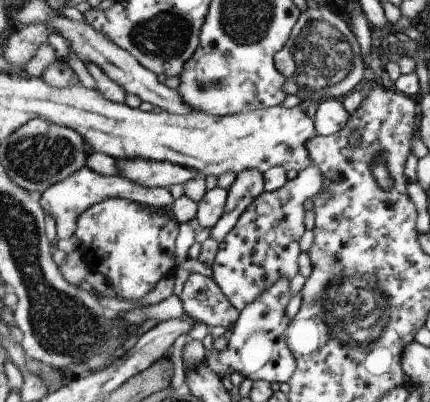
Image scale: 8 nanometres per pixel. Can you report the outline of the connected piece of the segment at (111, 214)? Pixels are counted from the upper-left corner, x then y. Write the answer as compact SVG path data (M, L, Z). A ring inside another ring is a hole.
M106 199L93 205L78 219L76 237L82 241L88 263L100 272L122 299L144 299L162 277L176 267L176 237L181 222L150 206L129 199Z

